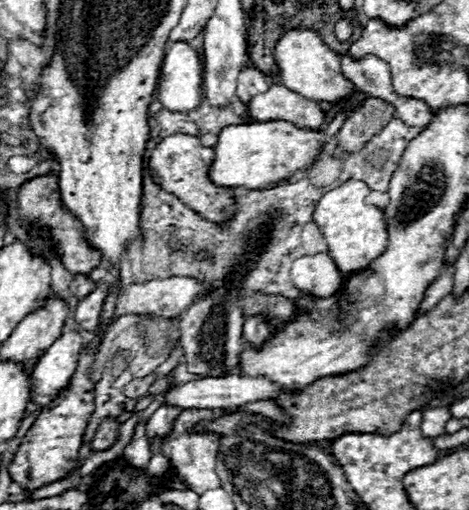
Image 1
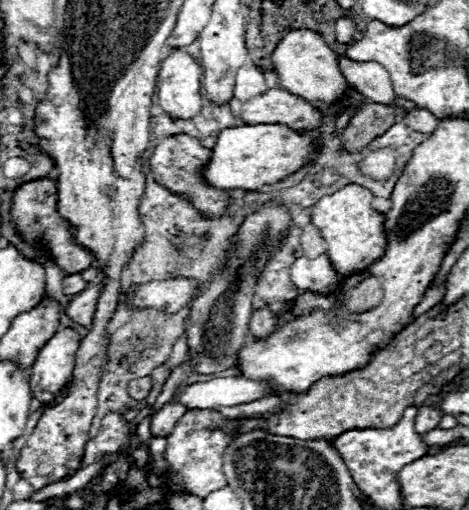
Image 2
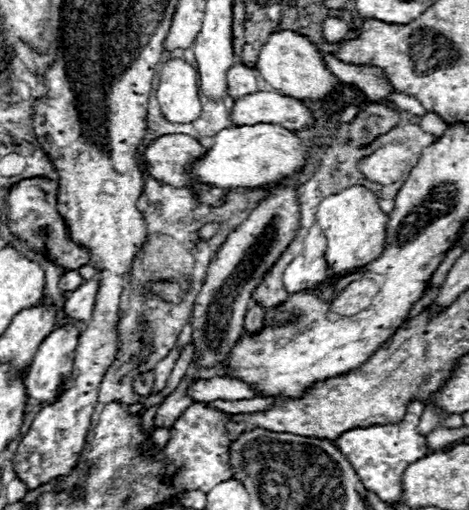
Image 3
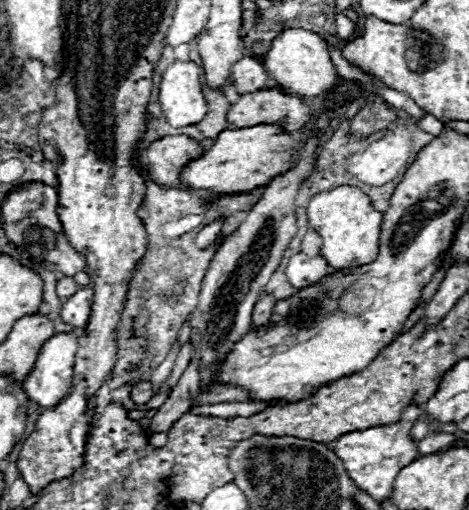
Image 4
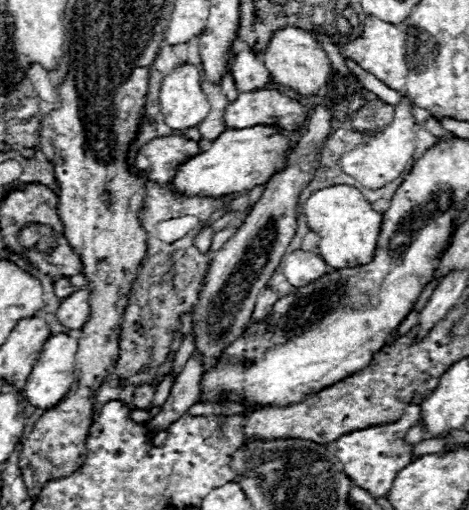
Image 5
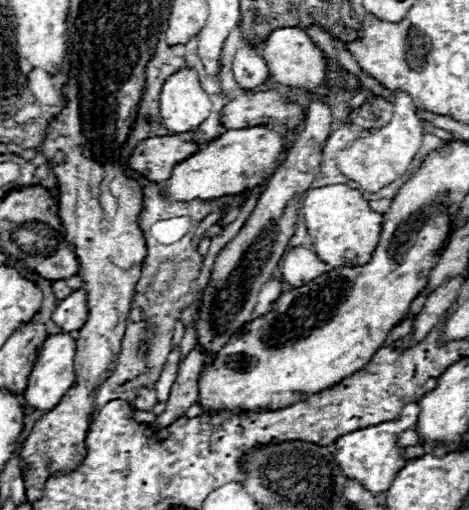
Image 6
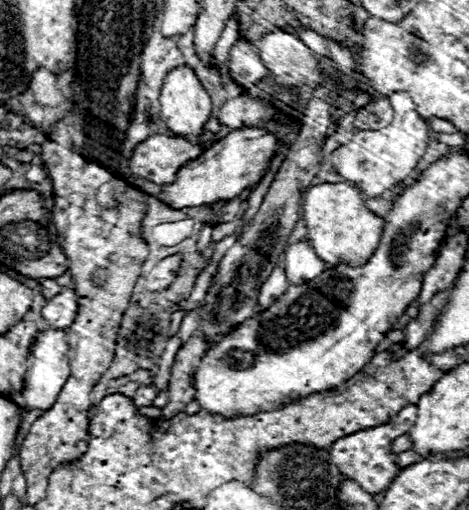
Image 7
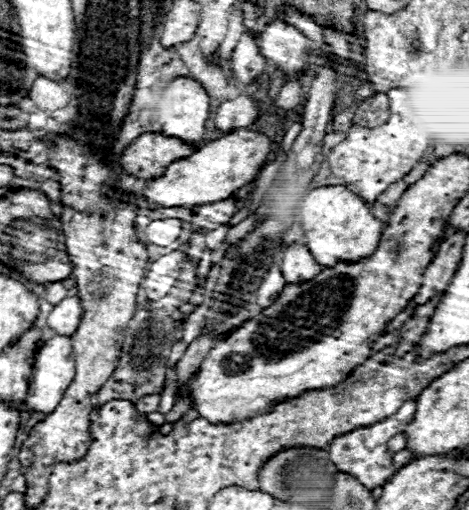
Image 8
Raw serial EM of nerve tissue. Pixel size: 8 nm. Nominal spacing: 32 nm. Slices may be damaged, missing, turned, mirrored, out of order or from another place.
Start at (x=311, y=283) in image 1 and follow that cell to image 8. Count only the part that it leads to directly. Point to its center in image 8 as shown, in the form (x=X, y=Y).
(x=298, y=266)

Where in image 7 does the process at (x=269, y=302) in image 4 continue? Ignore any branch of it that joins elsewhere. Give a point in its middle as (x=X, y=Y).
(x=269, y=293)

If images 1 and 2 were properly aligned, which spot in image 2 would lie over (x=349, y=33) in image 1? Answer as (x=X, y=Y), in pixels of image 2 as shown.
(x=350, y=36)

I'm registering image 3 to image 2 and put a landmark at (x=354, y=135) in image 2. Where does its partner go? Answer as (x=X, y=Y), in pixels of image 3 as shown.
(x=358, y=136)

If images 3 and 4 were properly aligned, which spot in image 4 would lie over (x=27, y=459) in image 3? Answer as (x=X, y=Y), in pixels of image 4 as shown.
(x=31, y=460)

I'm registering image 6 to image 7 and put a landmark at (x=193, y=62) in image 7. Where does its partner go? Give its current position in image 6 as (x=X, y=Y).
(x=196, y=68)

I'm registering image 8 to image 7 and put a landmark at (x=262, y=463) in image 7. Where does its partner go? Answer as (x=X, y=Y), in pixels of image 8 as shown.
(x=261, y=465)

